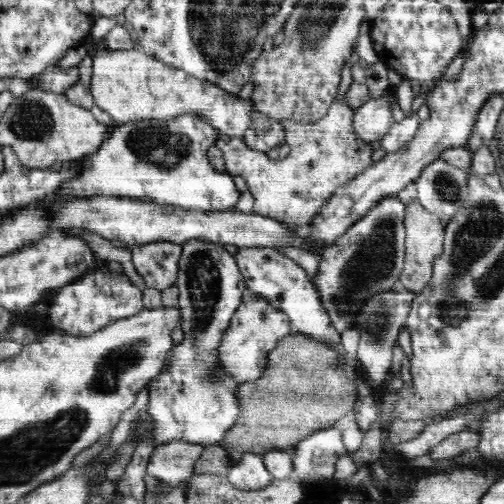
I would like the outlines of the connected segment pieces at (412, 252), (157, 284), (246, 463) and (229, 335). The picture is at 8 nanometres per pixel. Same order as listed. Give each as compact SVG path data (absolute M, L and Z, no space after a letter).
M418 199L405 204L404 226L406 228L405 259L403 271L399 276L399 286L410 289L414 293L423 291L423 288L431 282L434 274L434 262L443 254L445 221L425 208Z
M153 243L131 248L134 268L144 279L146 289L163 291L174 286L177 281L181 247L172 243Z
M245 452L239 462L231 465L226 475L234 487L244 491L264 488L274 480L261 455L253 452Z
M246 289L240 306L232 314L228 328L221 334L215 349L215 361L207 368L208 383L218 383L221 379L230 379L230 383L240 385L260 378L262 363L268 353L289 334L290 317L282 309L272 305L267 299L250 289Z

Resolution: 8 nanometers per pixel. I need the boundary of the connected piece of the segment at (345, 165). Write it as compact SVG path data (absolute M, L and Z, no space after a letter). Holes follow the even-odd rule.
M358 40L354 42L354 52L346 60L341 74L342 82L340 92L336 100L329 106L328 113L320 120L309 122L309 124L296 123L290 119L276 120L265 116L256 110L253 113L251 127L243 138L231 138L230 142L223 142L219 138L215 145L223 152L226 172L230 176L241 176L246 180L248 192L254 197L253 213L260 216L275 217L275 220L284 221L287 224L304 226L322 212L322 208L328 204L328 200L336 194L336 190L348 182L356 179L360 174L372 167L372 143L360 138L359 132L355 130L355 115L357 110L352 110L347 104L347 90L353 83L351 67L358 62ZM286 143L289 153L280 160L271 160L266 151Z

